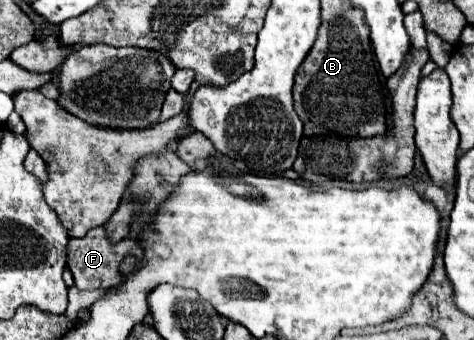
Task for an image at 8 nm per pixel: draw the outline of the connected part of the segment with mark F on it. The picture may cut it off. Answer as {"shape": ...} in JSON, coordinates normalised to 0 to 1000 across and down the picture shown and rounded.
{"shape":[[[211,665],[211,671],[190,676],[177,700],[152,700],[143,712],[139,747],[143,747],[143,788],[152,794],[160,847],[169,847],[169,853],[207,853],[207,847],[224,853],[224,847],[241,847],[241,841],[253,835],[253,824],[257,824],[257,806],[253,806],[253,771],[257,771],[257,759],[266,747],[300,759],[300,729],[278,700],[253,706],[245,718],[228,712],[224,676]]]}

